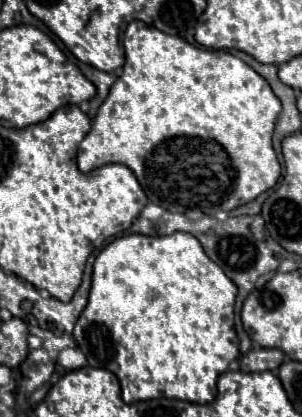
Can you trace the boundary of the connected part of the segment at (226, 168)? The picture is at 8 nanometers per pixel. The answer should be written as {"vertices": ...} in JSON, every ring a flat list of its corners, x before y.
{"vertices":[[134,20,128,24,122,44,124,44,124,52,126,52,122,76,112,84,106,100,102,102,102,106,96,112,96,118,92,122,90,132,82,138,80,148,78,148,78,168,82,172,90,172,94,168,100,168,100,166,112,164,112,162,124,164,134,172,134,176,138,178,140,186,144,188,144,192,152,204,162,206,168,212,186,212,186,210,198,208,208,216,216,214,218,210,230,212,230,210,234,210,246,202,252,202,256,196,270,190,278,182,280,162,278,162,274,148,272,148,272,132,274,132,274,122,280,114,280,100,276,98,276,94,272,92,272,88,268,86,268,82,260,74,256,74,240,58,236,58,224,50,208,50,208,48,193,46,178,36,170,36,170,34,164,34,156,28,150,28,140,20]]}

